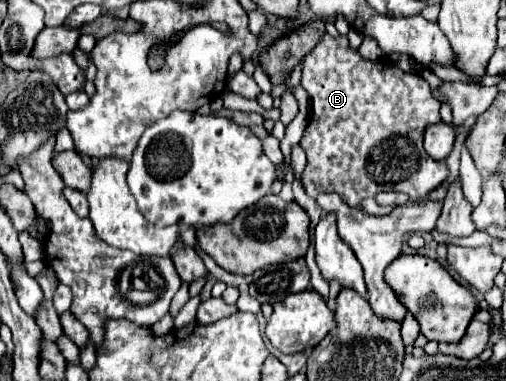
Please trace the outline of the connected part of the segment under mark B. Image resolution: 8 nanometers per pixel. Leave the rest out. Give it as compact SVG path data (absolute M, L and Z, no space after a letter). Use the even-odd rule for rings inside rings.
M325 36L303 60L301 86L311 98L313 114L305 128L299 146L307 154L307 166L301 172L303 186L311 198L321 192L337 192L345 204L361 206L365 198L375 198L379 192L405 192L411 200L425 198L449 174L447 164L433 160L423 148L423 132L427 126L437 124L441 104L431 96L429 84L419 74L409 74L393 62L365 60L357 50L349 48L347 36Z

